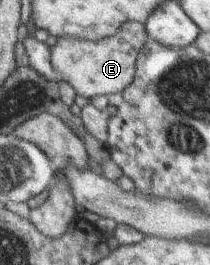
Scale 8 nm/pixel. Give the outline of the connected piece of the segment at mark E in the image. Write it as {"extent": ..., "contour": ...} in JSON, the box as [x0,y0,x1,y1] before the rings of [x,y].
{"extent":[51,21,148,99],"contour":[[[133,21],[122,23],[116,35],[105,37],[100,41],[88,41],[64,35],[58,38],[57,43],[51,48],[51,63],[57,71],[58,79],[68,82],[76,94],[86,99],[98,95],[109,96],[124,91],[133,82],[138,53],[148,40],[145,24]]]}

